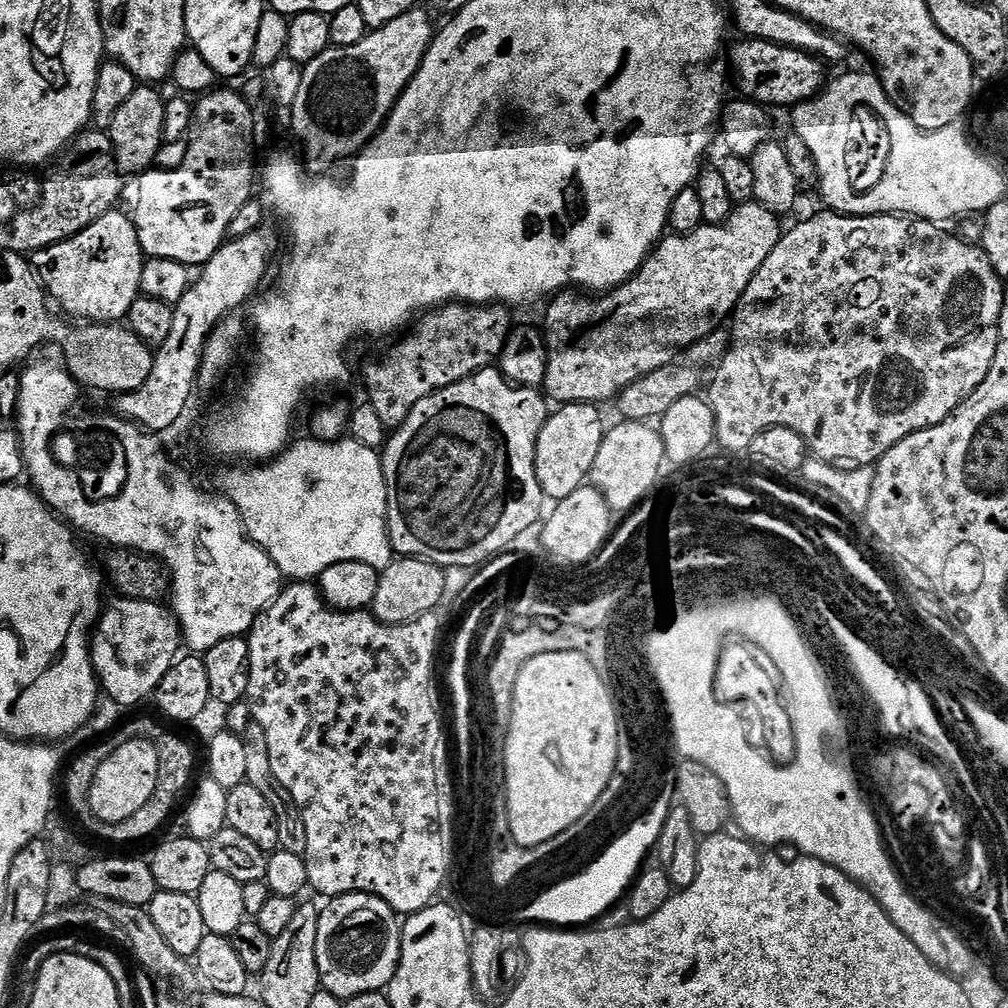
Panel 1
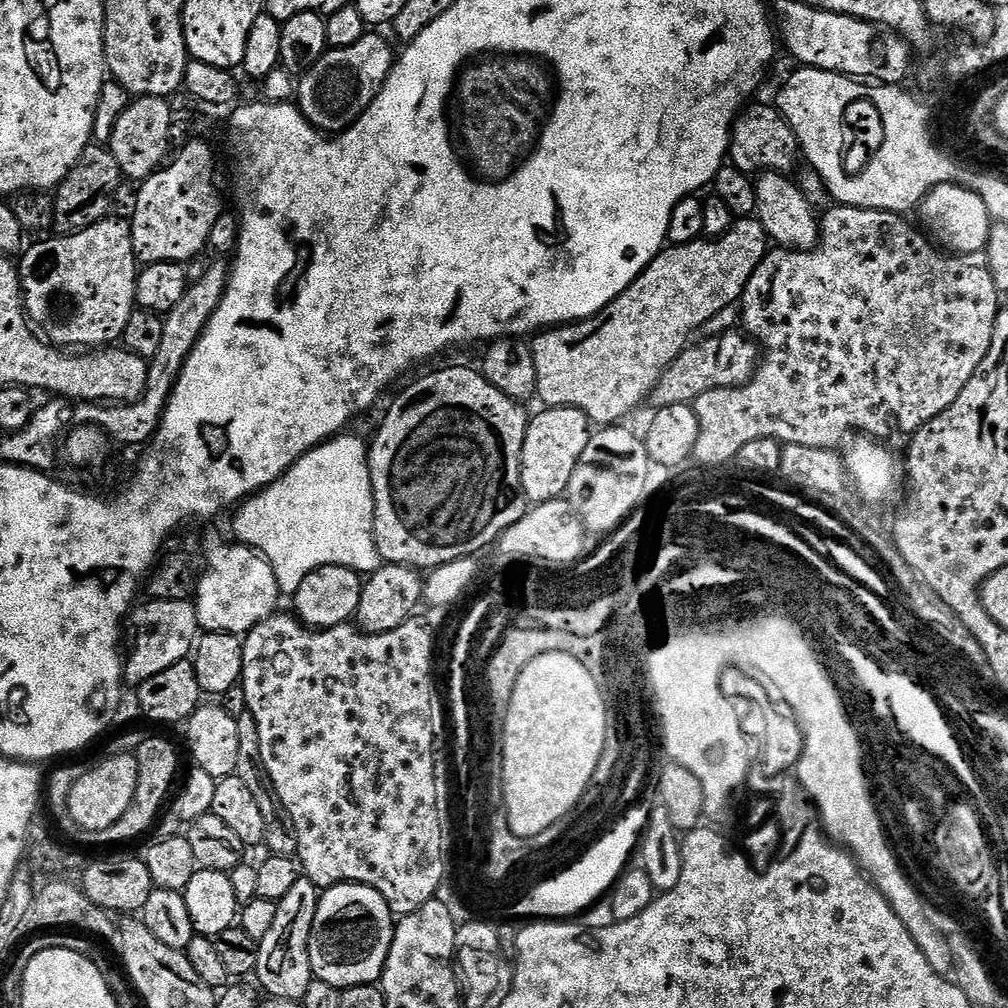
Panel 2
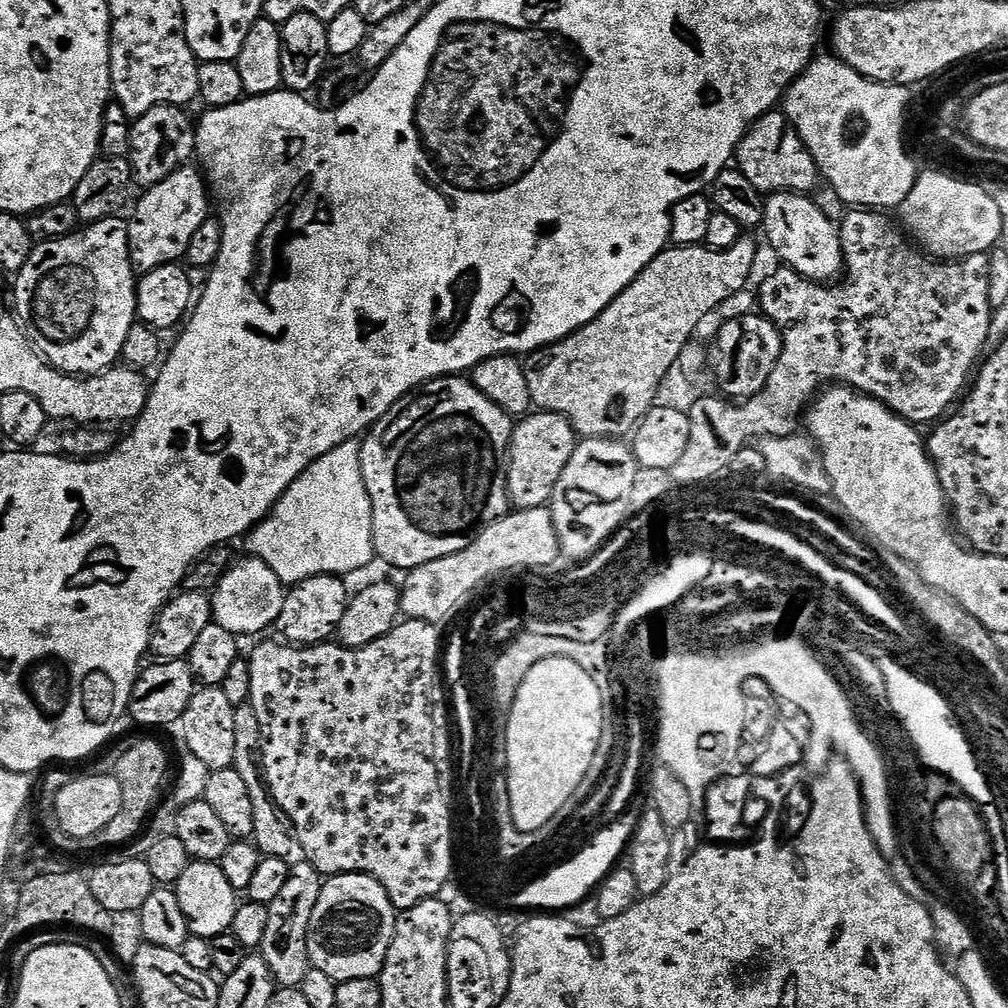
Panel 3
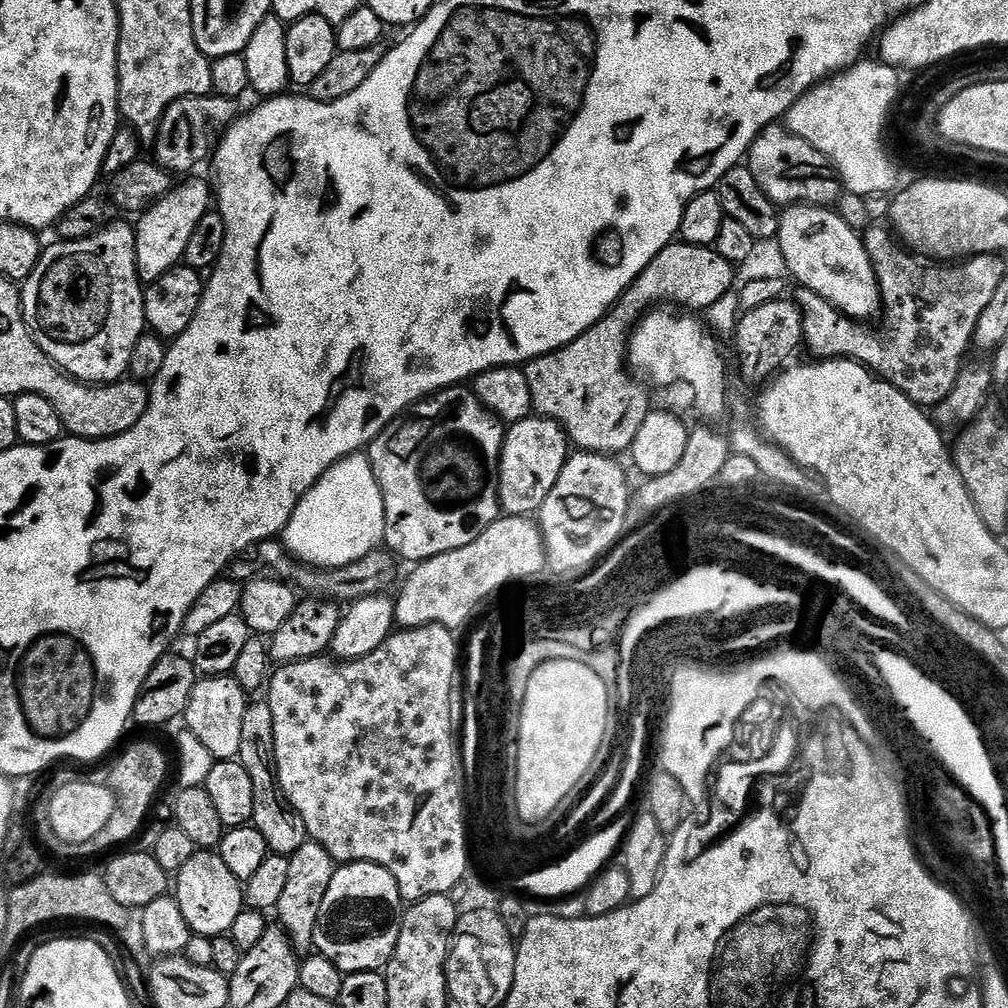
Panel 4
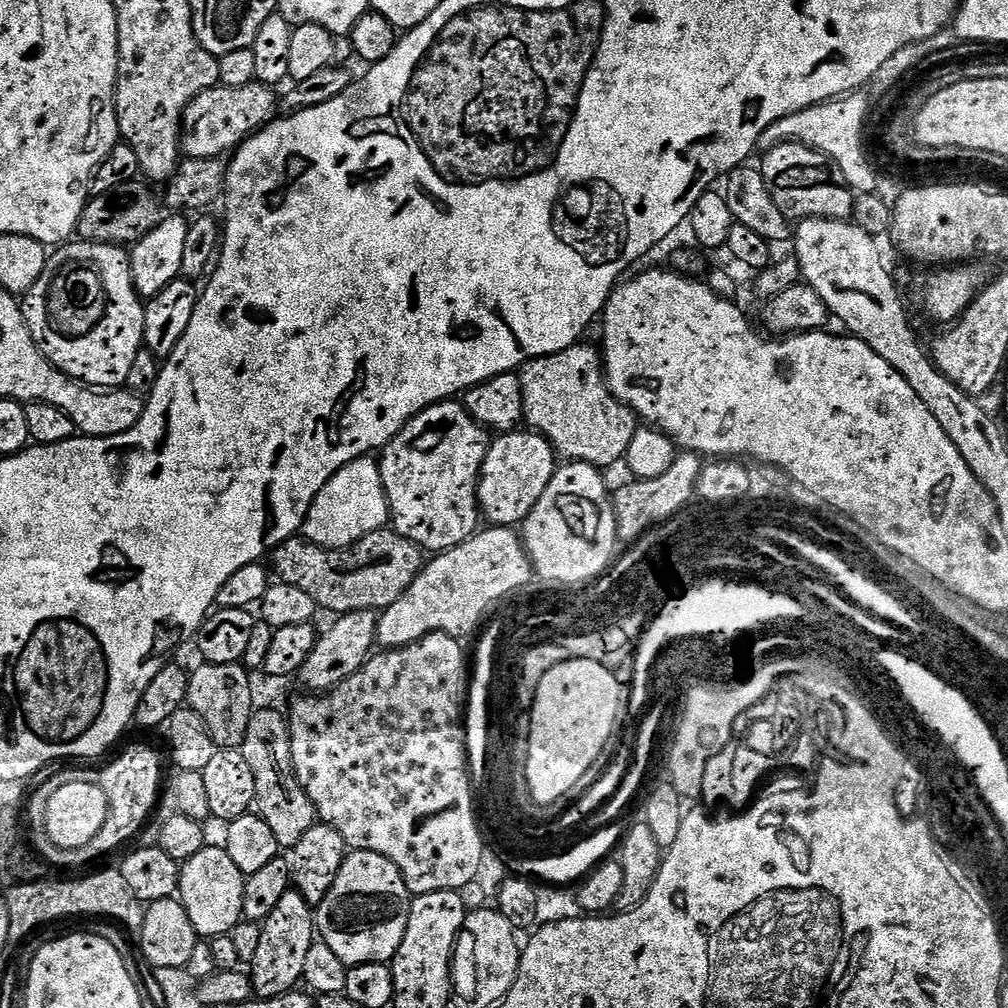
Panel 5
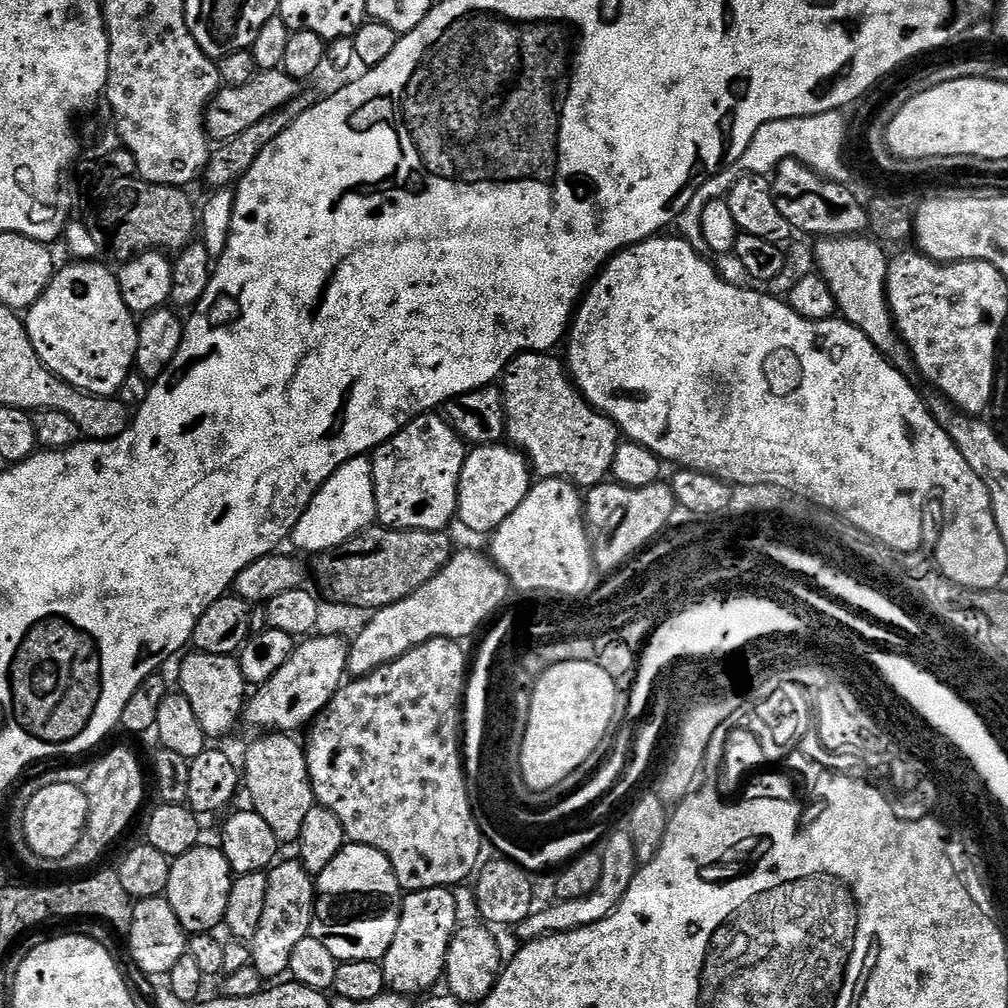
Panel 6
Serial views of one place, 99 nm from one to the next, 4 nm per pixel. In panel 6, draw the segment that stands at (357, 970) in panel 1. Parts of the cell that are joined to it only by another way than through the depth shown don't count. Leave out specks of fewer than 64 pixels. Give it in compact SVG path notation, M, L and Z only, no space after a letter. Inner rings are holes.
M345 843L340 853L325 866L314 880L315 891L319 894L314 900L314 924L315 927L324 928L328 924L328 896L346 896L339 900L340 907L348 908L352 900L348 896L369 897L369 912L374 916L366 918L348 917L332 928L330 937L326 936L323 941L331 956L338 962L353 960L380 961L384 958L386 950L390 948L397 933L398 921L400 920L400 902L402 889L396 880L396 872L392 864L378 850L374 850L365 844Z

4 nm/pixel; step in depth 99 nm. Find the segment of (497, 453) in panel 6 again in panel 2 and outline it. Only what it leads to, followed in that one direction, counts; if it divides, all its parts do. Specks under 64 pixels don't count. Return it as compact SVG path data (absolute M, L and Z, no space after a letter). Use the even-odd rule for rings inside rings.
M545 407L540 411L544 412L529 419L520 459L522 486L532 502L553 500L567 493L570 476L580 464L594 431L588 416L577 408Z

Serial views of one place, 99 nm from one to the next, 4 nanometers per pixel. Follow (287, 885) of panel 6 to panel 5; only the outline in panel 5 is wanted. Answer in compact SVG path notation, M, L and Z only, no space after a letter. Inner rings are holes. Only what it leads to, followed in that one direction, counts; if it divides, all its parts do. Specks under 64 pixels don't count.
M289 890L262 921L257 949L250 961L250 988L259 999L269 1000L291 992L301 983L306 952L314 943L314 912L295 890Z

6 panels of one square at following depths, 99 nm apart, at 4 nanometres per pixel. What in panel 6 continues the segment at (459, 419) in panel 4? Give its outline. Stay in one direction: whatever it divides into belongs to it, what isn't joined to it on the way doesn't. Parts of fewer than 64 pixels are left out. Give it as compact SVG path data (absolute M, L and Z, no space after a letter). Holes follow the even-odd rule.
M436 414L417 416L400 429L392 439L371 453L372 479L374 481L374 512L379 523L386 528L443 532L454 518L456 486L466 455L465 445L453 432L445 419Z

